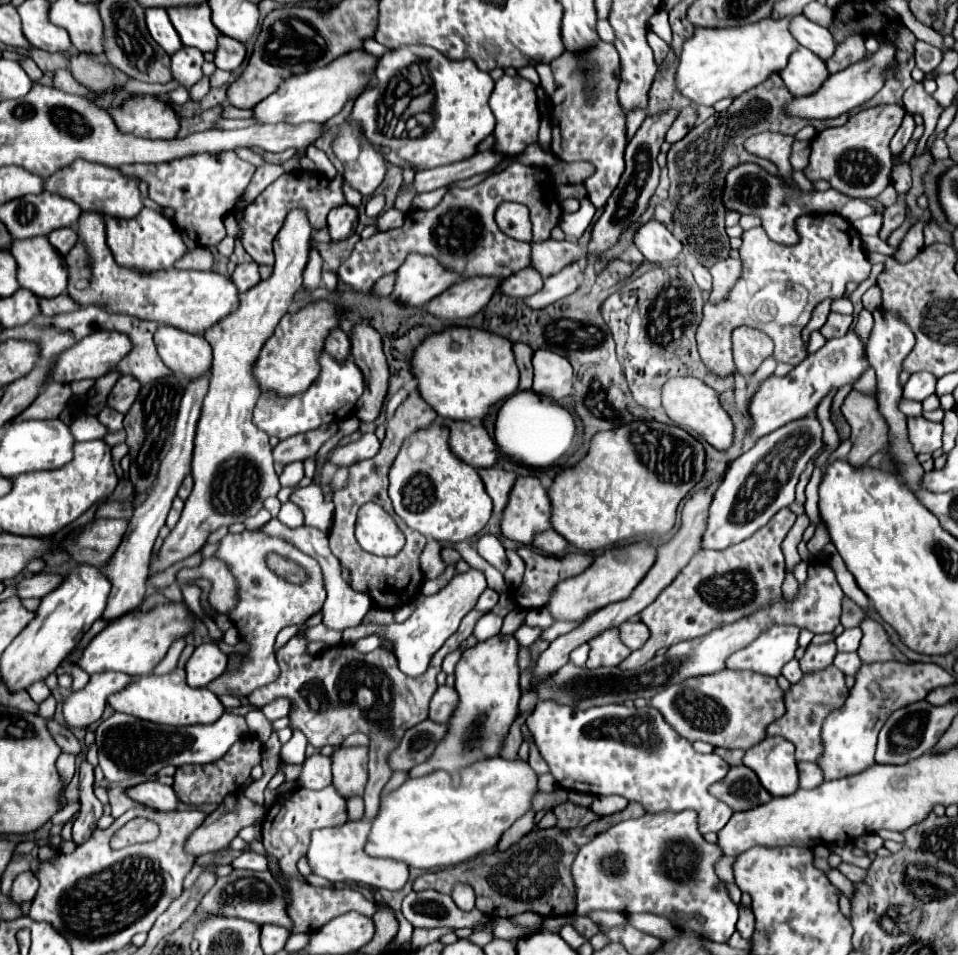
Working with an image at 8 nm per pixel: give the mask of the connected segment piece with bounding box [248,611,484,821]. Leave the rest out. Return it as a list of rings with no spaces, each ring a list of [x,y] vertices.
[[[470,611],[462,619],[462,627],[442,645],[438,651],[438,667],[428,667],[422,677],[408,677],[398,669],[396,657],[386,649],[374,649],[364,655],[348,645],[328,647],[318,655],[306,655],[306,637],[304,629],[300,629],[284,647],[276,651],[278,665],[282,669],[278,681],[256,689],[248,699],[256,707],[264,707],[276,697],[288,697],[292,701],[290,711],[290,727],[300,729],[314,747],[324,745],[340,745],[348,735],[360,731],[370,737],[368,745],[368,771],[370,779],[364,791],[366,803],[366,821],[372,821],[380,807],[380,791],[392,777],[392,769],[388,765],[388,755],[398,747],[404,733],[428,719],[428,703],[436,691],[436,675],[442,671],[442,659],[458,649],[458,645],[472,635],[476,621],[482,617],[482,611]]]

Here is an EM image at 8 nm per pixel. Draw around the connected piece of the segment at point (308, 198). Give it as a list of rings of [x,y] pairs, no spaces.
[[[296,171],[296,173],[284,173],[282,177],[278,177],[272,185],[268,185],[252,205],[248,205],[242,213],[242,221],[238,221],[240,233],[238,239],[242,241],[242,247],[246,249],[246,253],[258,263],[258,265],[274,265],[274,251],[272,251],[272,241],[278,235],[278,231],[284,225],[286,215],[292,209],[298,207],[306,207],[308,213],[308,221],[312,225],[312,229],[322,229],[326,227],[326,215],[330,213],[332,207],[344,205],[344,177],[338,173],[334,179],[324,177],[322,173],[314,173],[314,171]]]

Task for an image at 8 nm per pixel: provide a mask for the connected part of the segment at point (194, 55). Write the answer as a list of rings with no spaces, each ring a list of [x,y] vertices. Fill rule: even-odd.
[[[182,47],[172,55],[172,75],[182,83],[182,87],[190,89],[196,81],[202,79],[202,51],[196,47]]]

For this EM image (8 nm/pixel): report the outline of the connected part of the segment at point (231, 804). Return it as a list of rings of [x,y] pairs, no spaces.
[[[234,793],[226,797],[214,813],[206,817],[198,831],[186,841],[186,851],[192,855],[216,853],[230,845],[240,829],[262,821],[266,807],[250,801],[244,793]]]

